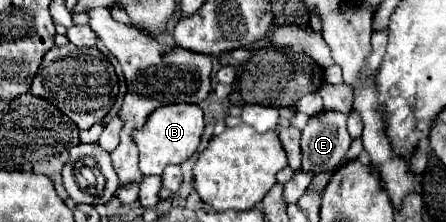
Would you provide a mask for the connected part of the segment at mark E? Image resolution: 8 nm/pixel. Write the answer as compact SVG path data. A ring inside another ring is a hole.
M320 112L302 130L302 172L332 172L352 144L346 130L346 114Z

